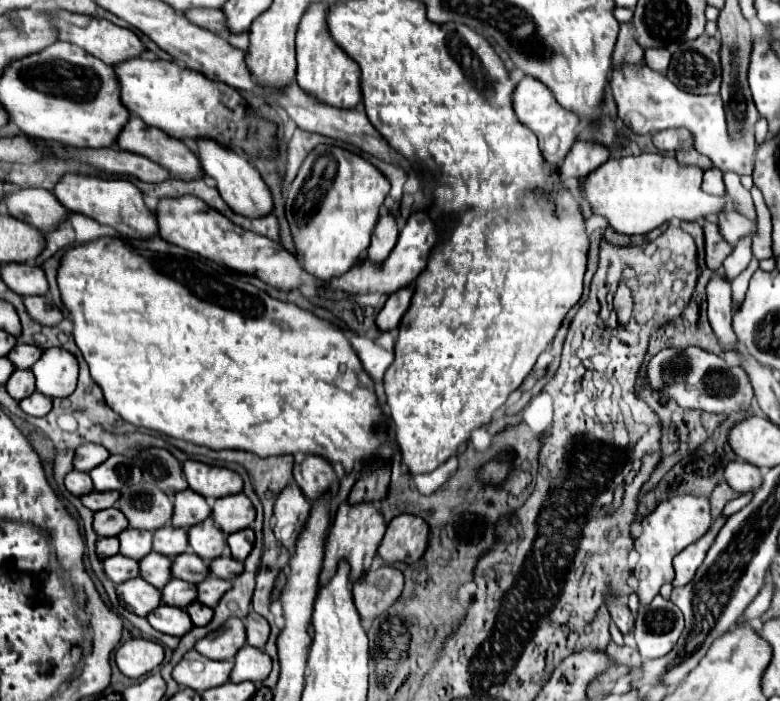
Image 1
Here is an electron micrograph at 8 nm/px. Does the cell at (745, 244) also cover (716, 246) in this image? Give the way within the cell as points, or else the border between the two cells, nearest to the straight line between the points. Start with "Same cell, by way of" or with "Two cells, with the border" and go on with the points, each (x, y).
Two cells, with the border (721, 272), (723, 262), (731, 255), (731, 252), (733, 252), (734, 245)

